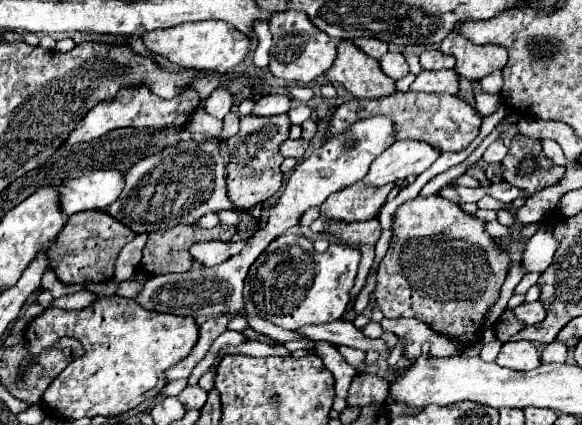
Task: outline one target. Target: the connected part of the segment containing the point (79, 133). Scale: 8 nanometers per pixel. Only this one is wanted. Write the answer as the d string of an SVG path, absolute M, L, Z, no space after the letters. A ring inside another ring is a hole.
M144 83L140 87L124 87L116 93L116 99L102 101L96 107L92 107L88 115L78 123L78 127L70 133L66 143L68 145L84 143L84 141L102 137L112 129L120 129L120 127L158 127L158 129L182 127L190 119L190 115L196 111L198 103L200 103L200 95L192 87L184 87L182 93L170 101L154 95L150 87Z

